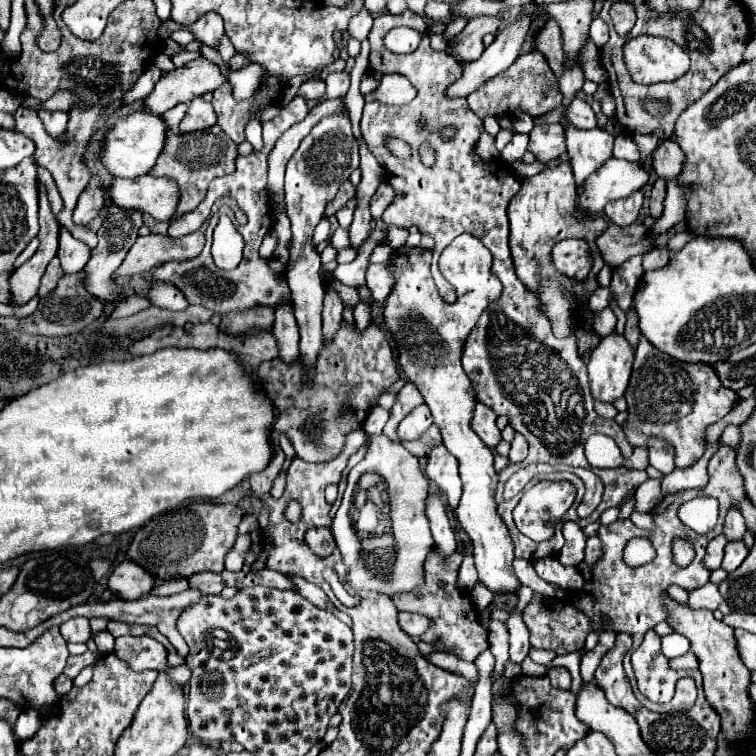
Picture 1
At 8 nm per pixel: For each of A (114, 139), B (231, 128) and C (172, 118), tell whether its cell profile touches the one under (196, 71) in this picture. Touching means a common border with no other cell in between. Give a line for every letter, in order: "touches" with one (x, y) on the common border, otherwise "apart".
A: touches (152, 113)
B: touches (219, 86)
C: touches (175, 106)

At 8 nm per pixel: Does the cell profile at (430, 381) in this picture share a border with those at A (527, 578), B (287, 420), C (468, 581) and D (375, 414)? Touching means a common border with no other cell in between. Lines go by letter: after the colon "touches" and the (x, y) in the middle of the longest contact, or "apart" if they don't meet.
A: touches (515, 572)
B: touches (397, 360)
C: touches (475, 567)
D: apart

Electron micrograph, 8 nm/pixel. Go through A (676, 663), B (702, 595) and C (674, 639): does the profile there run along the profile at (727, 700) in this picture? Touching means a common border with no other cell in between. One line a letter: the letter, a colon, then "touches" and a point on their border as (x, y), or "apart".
A: touches (697, 658)
B: touches (699, 608)
C: touches (686, 637)

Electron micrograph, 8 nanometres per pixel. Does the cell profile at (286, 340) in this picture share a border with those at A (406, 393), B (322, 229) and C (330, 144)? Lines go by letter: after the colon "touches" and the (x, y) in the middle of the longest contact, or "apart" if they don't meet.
A: apart
B: apart
C: touches (298, 330)

